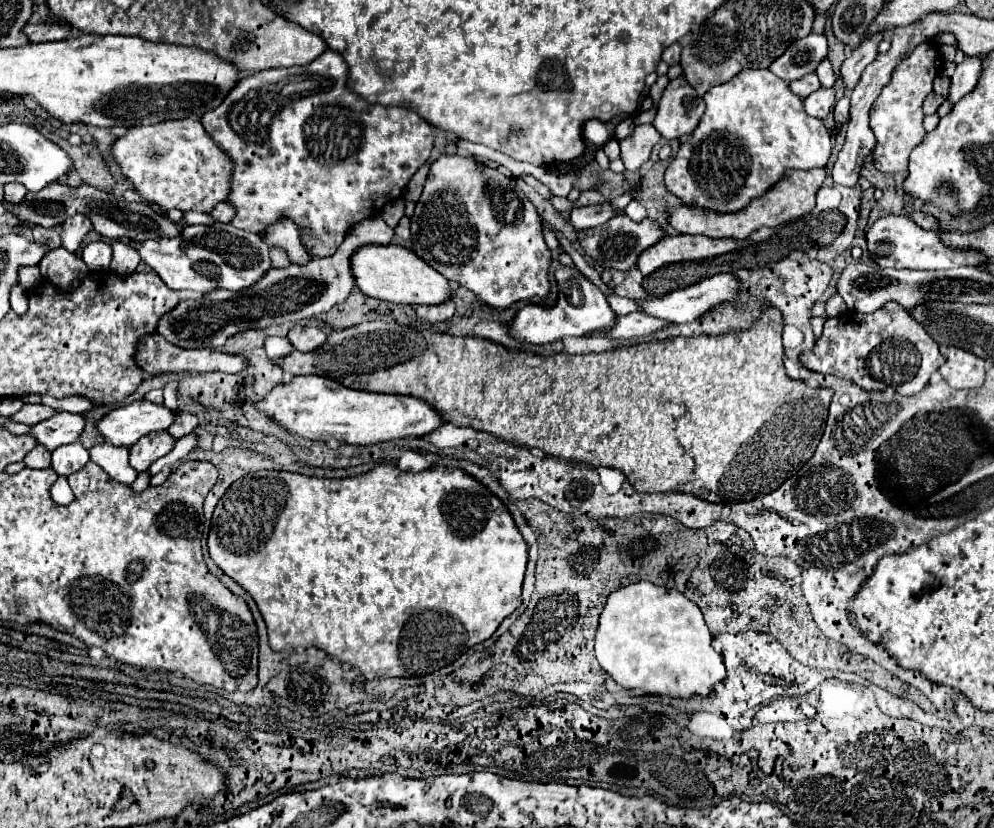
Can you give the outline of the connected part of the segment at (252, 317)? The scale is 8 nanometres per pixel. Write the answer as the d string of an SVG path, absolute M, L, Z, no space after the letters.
M380 216L366 218L364 222L358 222L358 226L350 228L342 246L338 246L338 250L330 258L314 258L306 266L292 264L288 268L270 268L264 278L260 278L246 290L212 290L200 300L178 302L178 306L170 310L170 314L166 314L162 322L158 322L158 334L180 348L220 348L226 344L226 338L238 332L262 330L274 324L314 318L344 302L356 288L350 270L352 254L368 244L390 244L392 236L394 230L386 226Z

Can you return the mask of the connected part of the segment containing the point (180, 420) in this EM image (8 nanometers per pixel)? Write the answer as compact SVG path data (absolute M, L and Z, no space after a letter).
M178 410L178 418L174 418L174 426L170 426L170 432L174 438L182 438L182 436L188 436L194 432L194 428L198 426L198 420L194 414L186 412L186 410Z

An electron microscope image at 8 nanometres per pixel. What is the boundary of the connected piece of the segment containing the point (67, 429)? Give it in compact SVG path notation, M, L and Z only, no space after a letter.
M60 412L48 420L34 424L28 434L36 440L36 444L54 452L58 446L76 442L80 438L82 430L84 430L84 416L82 414Z

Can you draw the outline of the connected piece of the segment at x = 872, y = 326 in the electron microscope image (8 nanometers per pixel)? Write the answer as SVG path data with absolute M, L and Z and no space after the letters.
M896 302L886 304L874 314L844 312L836 318L826 318L824 332L810 352L800 356L800 362L814 372L832 374L858 384L862 390L880 390L892 386L902 396L920 392L932 372L936 372L946 358L942 358L938 344L914 318Z

